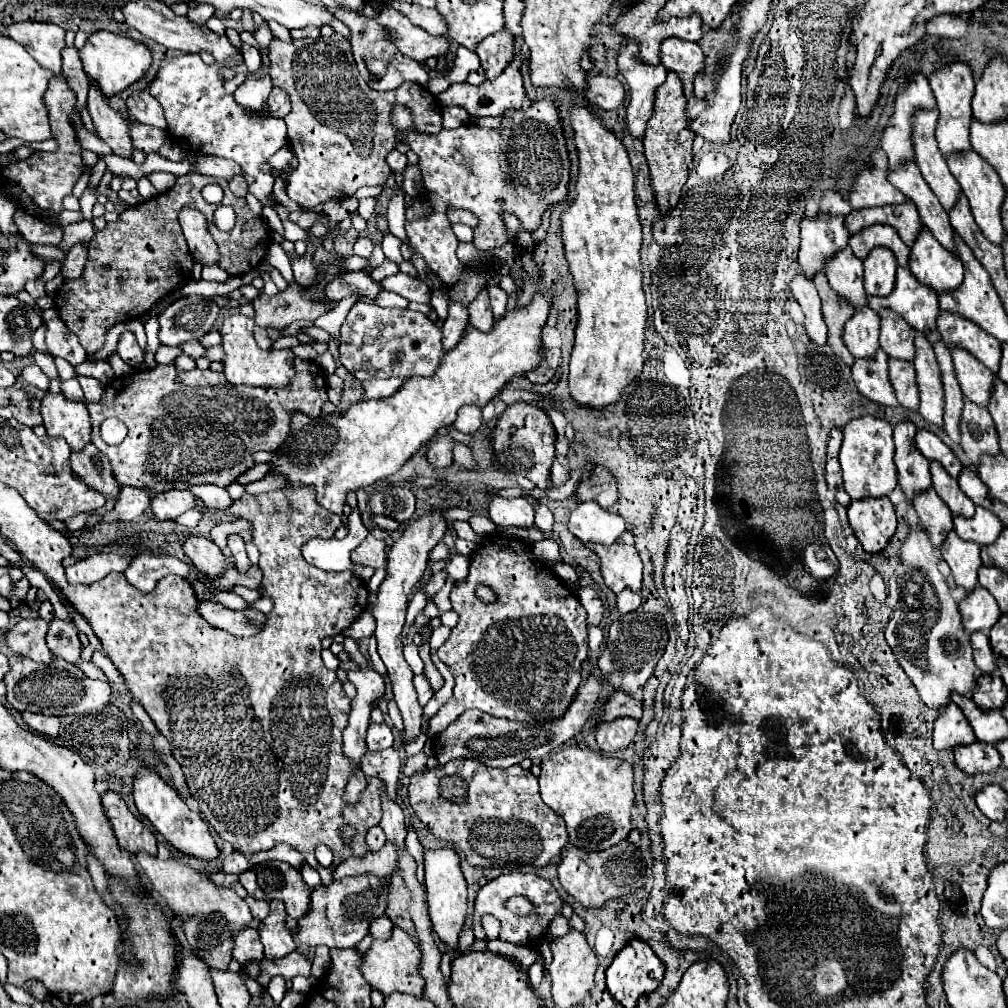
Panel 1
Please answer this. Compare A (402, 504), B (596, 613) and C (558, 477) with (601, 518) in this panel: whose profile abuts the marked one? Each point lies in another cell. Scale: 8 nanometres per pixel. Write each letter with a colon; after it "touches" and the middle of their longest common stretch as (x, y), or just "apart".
A: apart
B: apart
C: apart

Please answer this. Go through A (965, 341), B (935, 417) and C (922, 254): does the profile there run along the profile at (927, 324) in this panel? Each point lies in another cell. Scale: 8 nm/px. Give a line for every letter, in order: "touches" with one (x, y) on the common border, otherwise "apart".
A: touches (937, 327)
B: touches (925, 338)
C: touches (920, 281)

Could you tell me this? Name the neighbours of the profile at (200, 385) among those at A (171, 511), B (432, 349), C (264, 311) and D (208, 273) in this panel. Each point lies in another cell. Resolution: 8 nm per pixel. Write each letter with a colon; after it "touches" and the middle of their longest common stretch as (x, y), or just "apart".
A: touches (168, 491)
B: apart
C: apart
D: apart

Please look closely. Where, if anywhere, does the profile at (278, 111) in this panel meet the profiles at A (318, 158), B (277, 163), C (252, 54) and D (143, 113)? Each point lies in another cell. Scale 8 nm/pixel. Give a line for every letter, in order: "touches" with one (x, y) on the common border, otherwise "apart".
A: touches (288, 97)
B: apart
C: apart
D: apart

